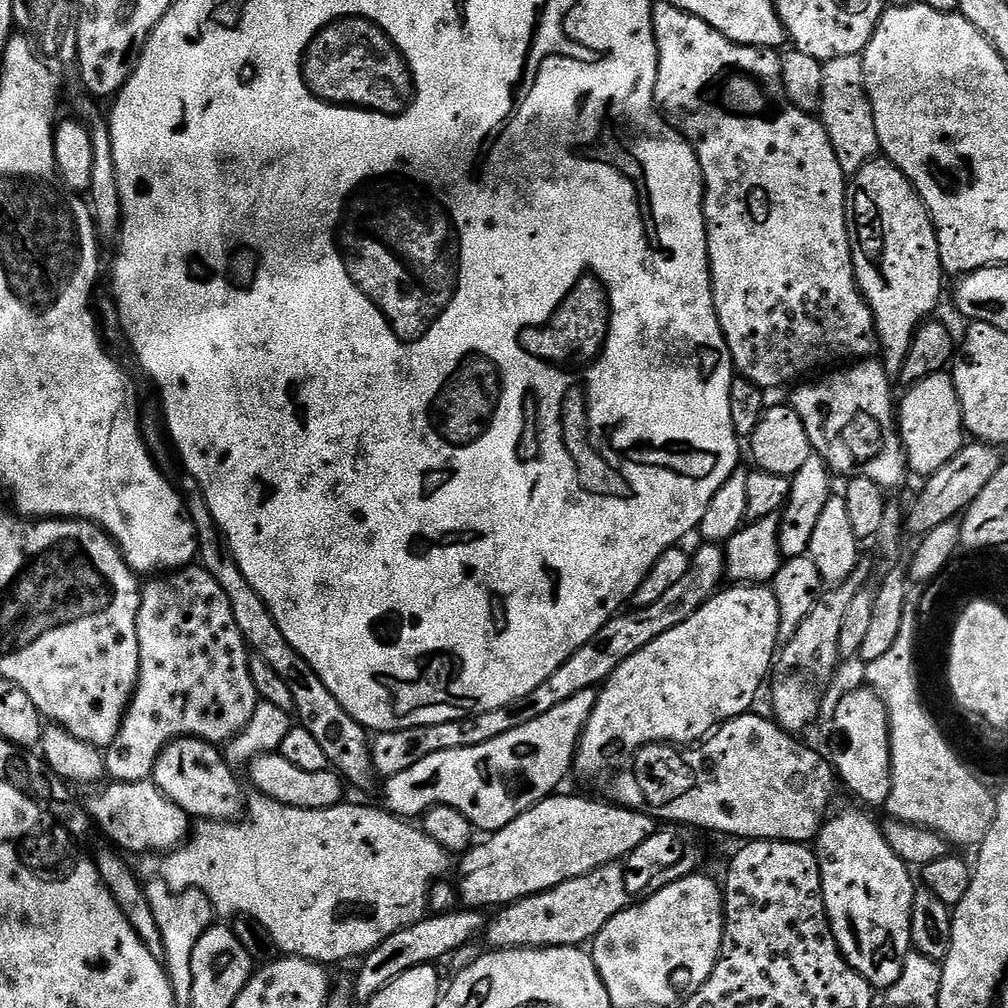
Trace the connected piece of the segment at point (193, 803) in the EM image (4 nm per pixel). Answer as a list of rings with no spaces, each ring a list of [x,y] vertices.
[[[181,736],[162,750],[150,780],[166,799],[172,800],[190,818],[200,822],[232,822],[240,812],[240,786],[232,771],[233,765],[219,747],[206,740]]]

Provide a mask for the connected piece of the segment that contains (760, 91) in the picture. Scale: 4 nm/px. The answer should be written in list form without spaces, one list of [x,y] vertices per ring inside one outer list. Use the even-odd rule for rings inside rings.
[[[671,2],[653,3],[652,6],[652,25],[654,26],[654,38],[658,46],[658,66],[660,67],[660,88],[668,95],[668,104],[674,111],[680,115],[678,119],[679,127],[682,129],[685,138],[692,143],[692,148],[696,151],[696,157],[700,163],[700,169],[704,175],[704,225],[708,231],[708,269],[712,275],[712,297],[714,298],[714,307],[718,314],[718,322],[722,326],[722,334],[728,343],[728,349],[732,355],[733,369],[739,375],[744,376],[750,382],[754,382],[758,387],[765,390],[771,388],[780,388],[783,384],[788,384],[791,380],[796,380],[799,376],[804,376],[807,372],[812,372],[815,368],[820,368],[823,364],[828,364],[831,360],[844,360],[840,362],[848,362],[853,358],[868,358],[877,351],[878,341],[876,338],[876,323],[872,321],[872,311],[870,306],[864,300],[863,294],[856,286],[856,271],[854,270],[854,262],[852,261],[852,243],[848,237],[848,185],[849,181],[844,175],[842,166],[838,166],[838,154],[834,154],[834,146],[830,142],[830,138],[826,134],[823,123],[815,115],[798,110],[798,106],[794,106],[790,102],[790,98],[786,94],[786,90],[782,86],[782,66],[780,65],[779,55],[775,51],[766,48],[751,48],[749,44],[736,44],[730,38],[723,36],[718,30],[714,30],[706,22],[702,22],[702,18],[698,18],[694,14],[690,14],[686,10],[682,10],[678,6],[674,6]]]

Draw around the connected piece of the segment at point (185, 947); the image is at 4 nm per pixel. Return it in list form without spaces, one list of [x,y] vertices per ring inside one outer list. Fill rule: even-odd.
[[[152,878],[144,884],[146,902],[150,902],[150,911],[154,914],[154,922],[158,922],[158,934],[162,934],[164,955],[162,965],[168,973],[168,981],[172,987],[172,997],[177,1005],[188,1006],[192,1002],[194,986],[192,974],[192,955],[194,946],[198,946],[198,938],[206,934],[206,930],[213,927],[214,909],[210,898],[202,894],[197,888],[171,888],[166,882]]]

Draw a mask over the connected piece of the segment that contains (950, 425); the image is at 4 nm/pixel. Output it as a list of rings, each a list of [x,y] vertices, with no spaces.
[[[947,371],[939,372],[916,381],[898,400],[898,431],[904,444],[904,455],[909,469],[920,478],[932,476],[966,443],[966,429],[962,418],[962,406],[956,387]]]

